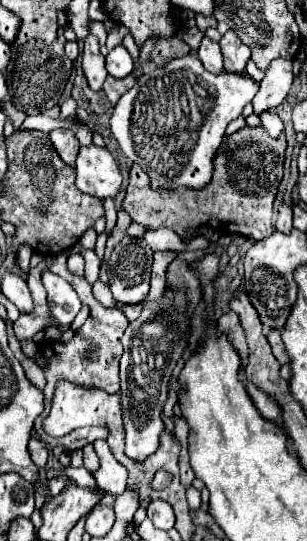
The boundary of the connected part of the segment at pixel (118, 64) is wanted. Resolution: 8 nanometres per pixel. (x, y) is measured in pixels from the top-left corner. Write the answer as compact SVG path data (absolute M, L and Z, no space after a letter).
M115 46L109 54L107 54L107 72L115 78L125 78L133 72L133 58L129 56L129 52L125 50L125 46Z

